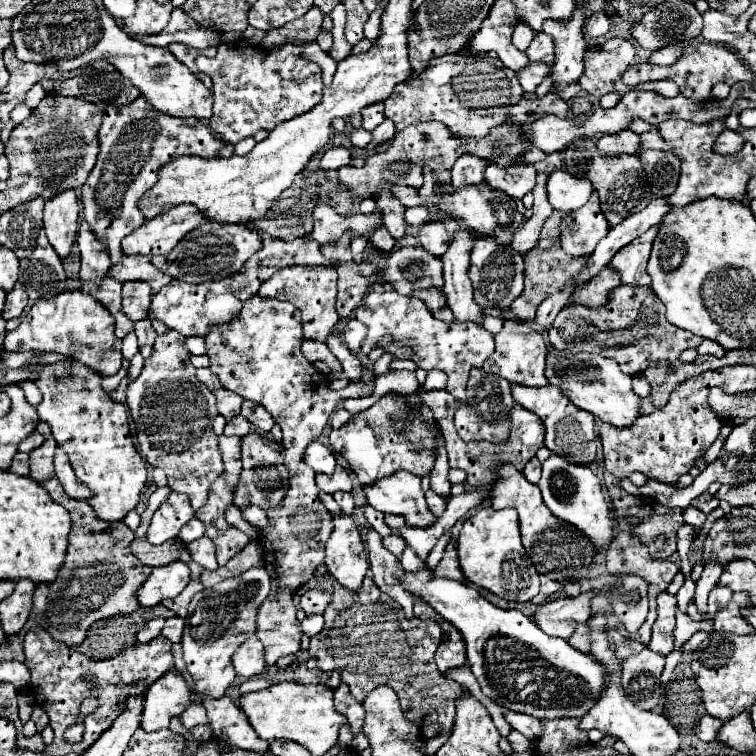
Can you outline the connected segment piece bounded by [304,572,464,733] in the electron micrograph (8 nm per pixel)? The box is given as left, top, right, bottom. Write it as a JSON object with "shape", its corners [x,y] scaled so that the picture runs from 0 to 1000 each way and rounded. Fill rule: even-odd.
{"shape":[[[431,758],[425,763],[414,762],[403,774],[405,780],[411,780],[422,775],[422,770],[434,763],[440,771],[440,784],[431,808],[429,808],[429,835],[418,843],[410,845],[410,866],[421,869],[421,885],[429,888],[447,888],[452,901],[463,909],[463,917],[468,925],[474,925],[476,930],[487,922],[489,914],[495,914],[500,906],[513,906],[526,917],[529,933],[532,933],[532,943],[540,954],[545,954],[548,959],[566,962],[571,956],[582,959],[582,970],[593,970],[598,964],[601,956],[601,930],[603,925],[611,922],[614,911],[608,903],[593,898],[590,893],[585,893],[577,885],[574,877],[574,864],[577,856],[585,848],[585,832],[577,821],[571,819],[537,819],[534,816],[534,806],[519,792],[513,790],[508,782],[500,779],[500,774],[495,774],[495,769],[489,763],[481,763],[479,776],[474,784],[466,784],[456,780],[437,758]]]}

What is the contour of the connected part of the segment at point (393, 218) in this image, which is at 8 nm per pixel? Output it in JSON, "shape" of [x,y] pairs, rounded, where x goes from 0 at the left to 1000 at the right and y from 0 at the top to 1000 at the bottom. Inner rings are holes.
{"shape":[[[511,245],[511,247],[500,255],[497,269],[500,269],[500,274],[503,274],[505,282],[508,282],[508,298],[513,300],[513,306],[519,308],[519,313],[521,313],[524,319],[532,316],[532,313],[537,311],[537,306],[540,306],[542,298],[534,292],[534,279],[537,279],[537,274],[534,274],[526,263],[521,263],[521,258],[516,255],[516,245]]]}

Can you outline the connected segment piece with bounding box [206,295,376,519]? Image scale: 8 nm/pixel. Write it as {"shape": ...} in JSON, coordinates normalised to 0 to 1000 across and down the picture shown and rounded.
{"shape":[[[336,390],[331,393],[331,398],[323,401],[317,417],[304,425],[304,430],[288,430],[288,435],[280,435],[272,443],[272,456],[275,456],[275,472],[278,472],[278,488],[283,496],[288,496],[291,507],[296,515],[315,520],[323,528],[331,530],[341,530],[344,536],[349,536],[349,541],[362,552],[365,562],[370,562],[373,567],[373,589],[378,597],[376,604],[376,615],[384,623],[384,652],[378,655],[378,663],[373,663],[373,668],[368,673],[354,673],[352,681],[354,687],[365,687],[373,681],[386,681],[392,676],[397,676],[397,671],[405,671],[413,676],[413,668],[423,665],[421,660],[421,644],[415,639],[415,620],[410,620],[402,610],[399,602],[405,597],[405,591],[426,573],[426,567],[434,560],[434,552],[442,546],[442,541],[450,536],[452,528],[458,525],[487,525],[495,517],[495,504],[497,496],[495,491],[479,485],[479,499],[474,504],[463,504],[455,515],[437,515],[437,504],[429,493],[423,493],[413,480],[405,478],[405,472],[397,464],[397,454],[399,454],[399,427],[397,427],[397,414],[389,403],[384,403],[381,398],[368,398],[368,396],[357,396],[357,393],[344,393]]]}

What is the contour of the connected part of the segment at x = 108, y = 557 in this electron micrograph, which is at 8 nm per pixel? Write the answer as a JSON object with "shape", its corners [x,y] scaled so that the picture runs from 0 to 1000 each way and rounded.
{"shape":[[[74,631],[58,636],[56,644],[61,644],[61,649],[71,663],[77,663],[82,671],[90,673],[95,684],[95,702],[90,708],[87,742],[79,750],[77,763],[71,766],[71,771],[53,771],[48,776],[42,811],[37,816],[37,824],[32,827],[32,837],[42,827],[50,827],[66,835],[69,845],[85,848],[87,853],[98,856],[108,851],[108,845],[114,845],[114,832],[119,832],[119,827],[140,816],[151,816],[153,811],[169,813],[185,803],[180,795],[180,779],[198,761],[198,750],[188,747],[172,731],[169,721],[177,713],[177,705],[164,689],[143,692],[130,687],[119,668],[103,665],[101,660],[90,657],[82,642],[77,642]]]}

